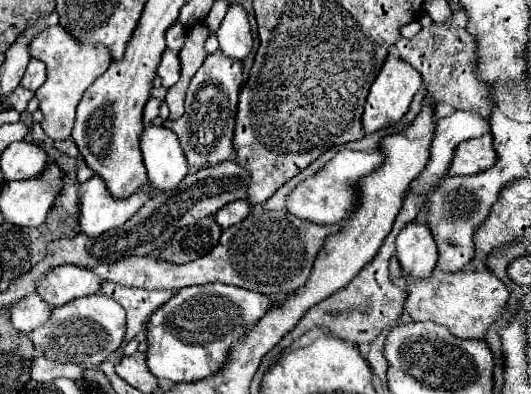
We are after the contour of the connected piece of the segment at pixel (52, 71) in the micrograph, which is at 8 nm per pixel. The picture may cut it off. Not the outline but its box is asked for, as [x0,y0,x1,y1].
[31,25,111,139]

